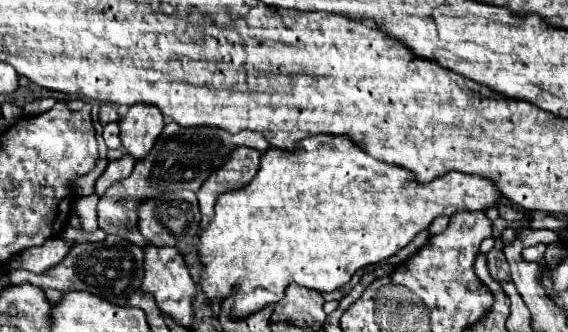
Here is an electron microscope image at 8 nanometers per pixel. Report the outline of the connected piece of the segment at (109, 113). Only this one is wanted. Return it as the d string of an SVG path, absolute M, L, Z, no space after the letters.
M102 104L100 106L100 124L108 124L108 122L118 122L120 116L116 112L116 106L112 104Z

